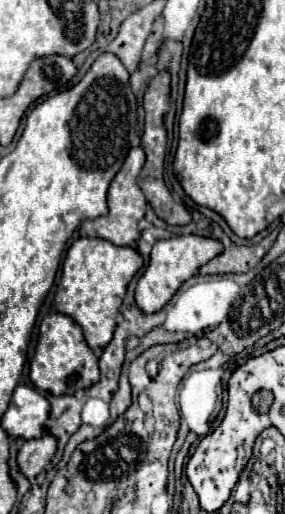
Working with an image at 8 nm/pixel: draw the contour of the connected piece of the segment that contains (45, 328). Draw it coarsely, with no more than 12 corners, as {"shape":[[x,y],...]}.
{"shape":[[67,315],[41,321],[29,371],[51,395],[99,381],[81,327]]}

